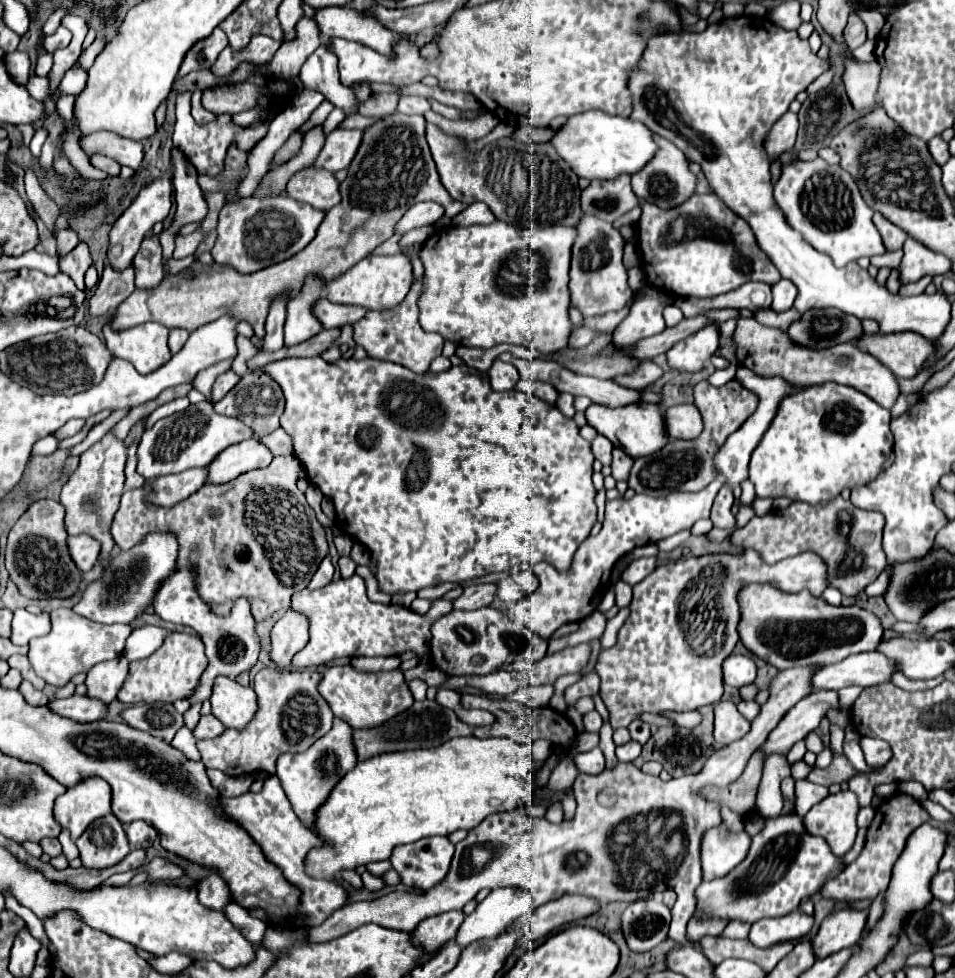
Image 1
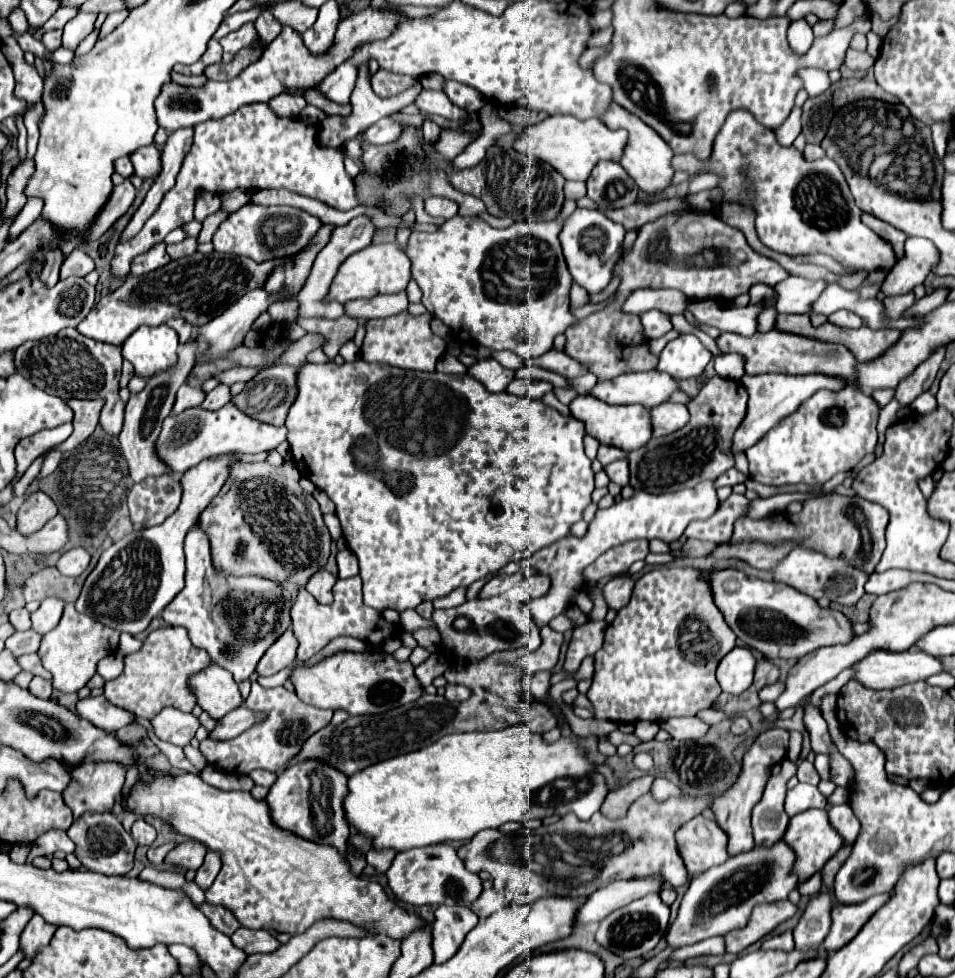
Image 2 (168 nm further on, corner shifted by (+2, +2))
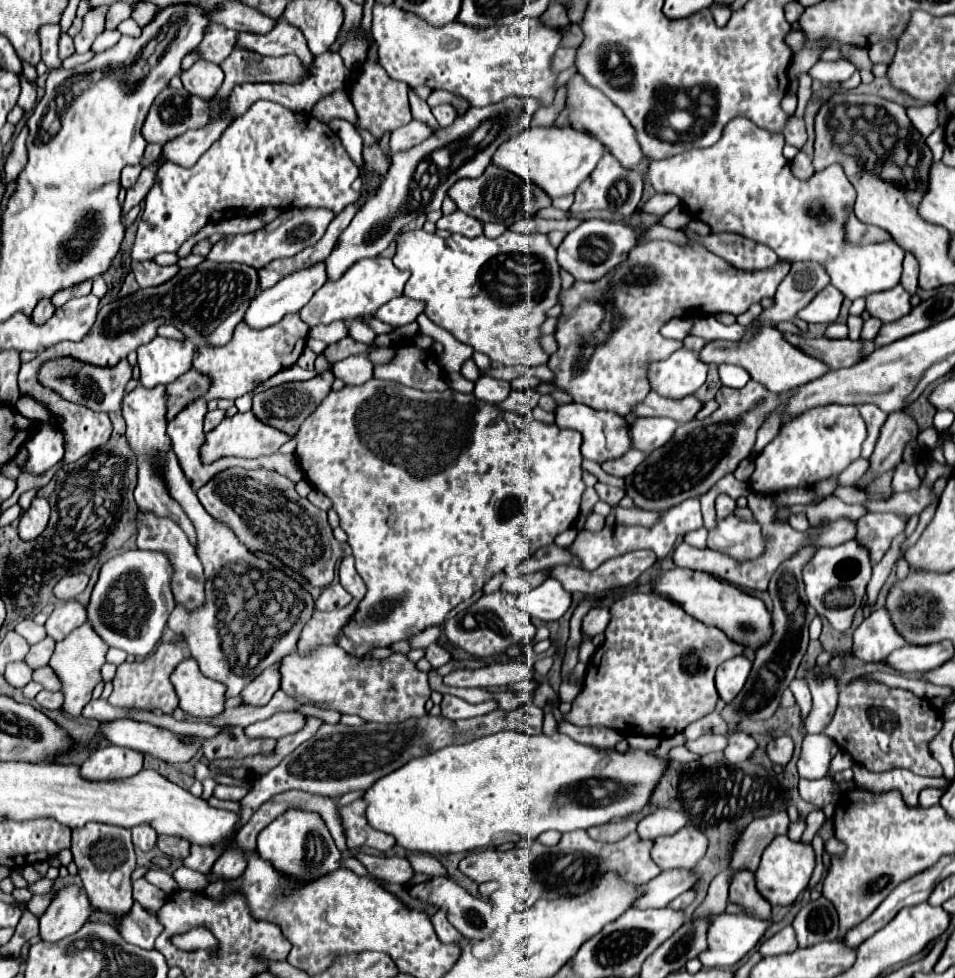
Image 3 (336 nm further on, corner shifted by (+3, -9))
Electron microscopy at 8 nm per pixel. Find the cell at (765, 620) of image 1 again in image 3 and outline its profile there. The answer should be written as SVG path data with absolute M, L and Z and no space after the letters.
M671 569L671 571L653 571L653 589L663 597L671 597L671 601L679 601L683 609L695 619L719 627L731 641L743 645L745 649L757 651L767 645L773 637L773 619L771 611L765 603L749 593L743 593L735 585L721 581L705 571L691 569Z

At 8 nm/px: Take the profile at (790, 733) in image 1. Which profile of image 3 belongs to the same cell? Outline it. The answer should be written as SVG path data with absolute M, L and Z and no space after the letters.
M735 869L729 881L729 899L747 907L747 913L759 915L763 919L771 917L771 905L755 887L755 873L749 869Z

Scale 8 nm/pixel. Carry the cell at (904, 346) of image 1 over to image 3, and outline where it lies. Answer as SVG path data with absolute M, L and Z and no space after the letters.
M785 333L785 339L799 347L805 353L815 355L817 359L825 361L831 369L841 367L853 367L855 363L863 361L863 341L851 341L851 339L827 339L827 337L807 337L807 335L795 335Z

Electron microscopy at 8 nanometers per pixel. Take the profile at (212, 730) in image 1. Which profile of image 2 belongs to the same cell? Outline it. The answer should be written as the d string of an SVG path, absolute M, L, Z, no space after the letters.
M240 706L240 708L232 710L228 716L224 716L222 720L218 720L216 728L212 730L212 738L216 738L216 740L236 738L238 734L248 730L252 724L262 722L264 718L266 718L264 712L252 712L246 706Z

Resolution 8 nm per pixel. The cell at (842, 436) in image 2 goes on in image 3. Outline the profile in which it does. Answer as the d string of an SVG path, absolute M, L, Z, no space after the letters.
M823 405L823 407L815 407L811 411L805 411L795 421L785 423L781 427L779 435L755 457L755 471L749 479L749 487L763 495L775 495L781 489L789 489L789 487L807 487L809 489L823 479L843 473L853 461L857 461L861 457L861 447L863 447L865 439L867 439L867 427L855 405Z

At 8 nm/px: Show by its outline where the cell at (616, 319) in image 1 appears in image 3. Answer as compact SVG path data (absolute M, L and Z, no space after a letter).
M423 229L405 231L397 239L397 253L393 263L395 267L411 273L405 285L405 295L423 301L425 315L461 343L471 345L475 351L485 353L491 361L503 363L504 366L537 367L547 363L549 355L539 343L541 325L547 319L547 311L559 303L561 295L561 267L557 263L557 249L549 243L547 235L521 235L505 231L495 239L485 235L451 235L441 239L435 233L425 233Z

